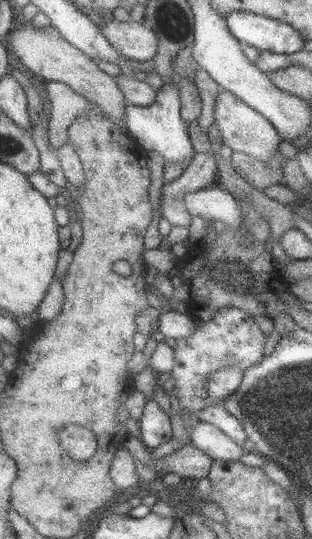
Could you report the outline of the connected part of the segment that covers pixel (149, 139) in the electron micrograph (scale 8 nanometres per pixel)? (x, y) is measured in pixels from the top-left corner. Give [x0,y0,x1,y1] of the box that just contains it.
[124,78,195,167]

